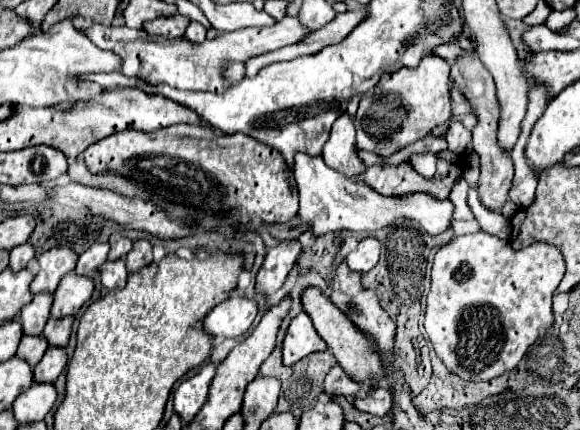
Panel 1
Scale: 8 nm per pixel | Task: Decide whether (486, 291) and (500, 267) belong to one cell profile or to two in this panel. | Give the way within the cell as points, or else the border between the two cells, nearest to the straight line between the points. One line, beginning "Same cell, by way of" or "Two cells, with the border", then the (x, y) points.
Same cell, by way of (479, 283)

